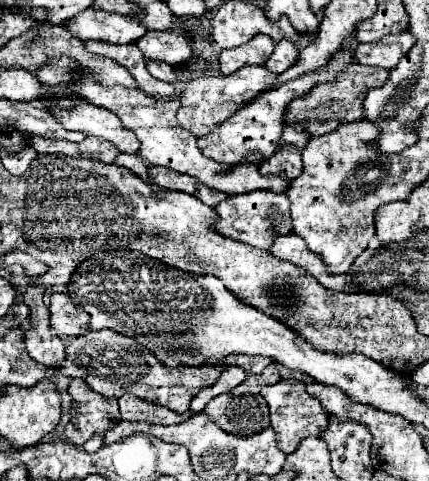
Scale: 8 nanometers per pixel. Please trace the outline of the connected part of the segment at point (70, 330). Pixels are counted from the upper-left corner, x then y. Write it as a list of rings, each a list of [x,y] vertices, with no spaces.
[[[55,292],[51,298],[51,328],[55,328],[59,336],[81,336],[89,330],[89,314],[79,308],[69,294]]]

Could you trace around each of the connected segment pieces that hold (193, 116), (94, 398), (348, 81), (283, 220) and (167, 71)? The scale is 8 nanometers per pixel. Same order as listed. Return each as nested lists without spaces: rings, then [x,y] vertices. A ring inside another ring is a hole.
[[[243,66],[237,74],[231,76],[199,76],[185,84],[181,94],[181,106],[177,112],[179,124],[189,130],[193,136],[201,138],[209,134],[213,128],[225,124],[241,106],[251,102],[257,94],[273,90],[277,84],[277,76],[269,72],[265,66]]]
[[[71,380],[67,392],[79,406],[77,416],[65,428],[65,436],[71,444],[83,446],[93,434],[105,434],[119,422],[119,406],[115,398],[101,398],[101,394],[93,394],[85,382],[77,380]]]
[[[353,64],[345,74],[339,74],[335,82],[327,82],[321,86],[315,86],[305,98],[297,98],[297,102],[291,102],[287,110],[287,124],[289,122],[305,122],[309,130],[313,130],[313,136],[323,136],[335,130],[341,124],[347,122],[359,122],[365,118],[363,110],[363,100],[371,88],[379,88],[389,80],[389,72],[383,68],[373,68],[373,66],[363,66],[363,64]]]
[[[253,190],[239,196],[229,196],[221,206],[215,206],[219,214],[217,230],[221,236],[229,236],[237,242],[249,244],[253,248],[269,248],[273,244],[273,236],[285,236],[293,232],[293,222],[289,216],[289,198],[287,194],[277,194],[271,190]]]
[[[147,62],[147,70],[151,72],[153,78],[161,80],[161,82],[175,82],[177,76],[173,72],[173,66],[163,64],[163,62]]]

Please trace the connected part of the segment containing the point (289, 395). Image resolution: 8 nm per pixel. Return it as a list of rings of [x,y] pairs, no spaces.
[[[281,380],[277,384],[265,386],[261,390],[261,396],[267,400],[269,406],[269,416],[271,416],[271,428],[277,434],[277,448],[281,452],[291,454],[299,446],[297,442],[309,438],[309,436],[319,436],[325,426],[329,426],[329,416],[325,410],[321,410],[321,404],[315,402],[317,398],[311,398],[305,390],[305,384],[299,380]]]

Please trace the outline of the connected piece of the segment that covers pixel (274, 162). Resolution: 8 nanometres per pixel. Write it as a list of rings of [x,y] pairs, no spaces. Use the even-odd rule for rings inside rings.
[[[277,150],[271,158],[267,158],[263,162],[259,172],[263,176],[275,174],[275,176],[281,176],[285,180],[295,180],[303,172],[301,154],[293,154],[293,150]]]

